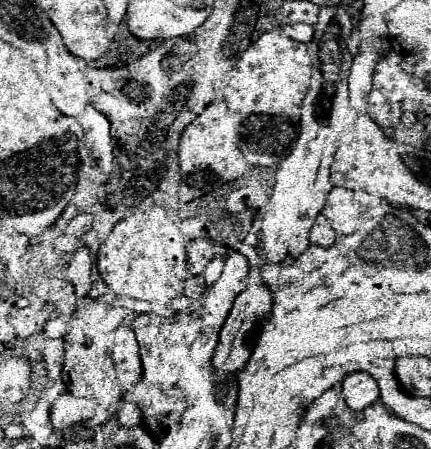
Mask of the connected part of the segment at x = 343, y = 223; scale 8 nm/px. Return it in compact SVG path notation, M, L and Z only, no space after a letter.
M332 188L324 216L338 234L352 234L360 216L360 206L354 200L354 192L346 188Z

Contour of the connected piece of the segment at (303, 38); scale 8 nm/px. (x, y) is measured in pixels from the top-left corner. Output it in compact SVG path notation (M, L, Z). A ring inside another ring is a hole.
M284 24L282 26L282 34L292 38L292 40L298 40L302 44L308 44L312 40L312 26L308 24Z

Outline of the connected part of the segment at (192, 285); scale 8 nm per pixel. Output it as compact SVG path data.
M190 276L188 280L184 280L184 290L182 290L188 298L200 298L200 294L204 292L204 282L200 276Z

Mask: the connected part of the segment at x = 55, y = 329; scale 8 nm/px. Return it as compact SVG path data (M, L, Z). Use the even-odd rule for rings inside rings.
M50 318L42 330L48 338L64 338L68 334L68 326L58 318Z

